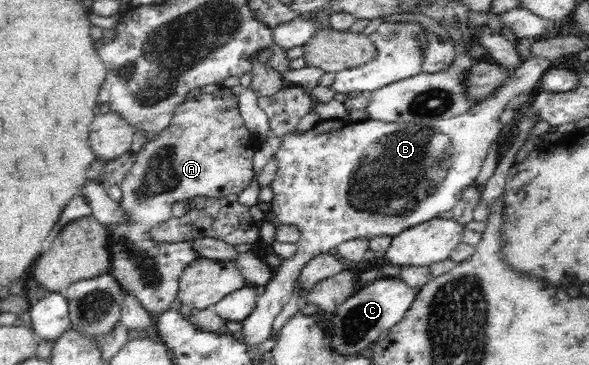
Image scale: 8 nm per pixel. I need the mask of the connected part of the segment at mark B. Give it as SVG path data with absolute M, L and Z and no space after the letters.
M530 55L488 97L474 102L465 112L450 119L425 118L410 123L386 123L370 119L358 123L346 119L328 119L308 131L282 134L281 145L275 154L277 169L269 185L274 193L270 215L276 215L282 224L296 226L300 230L300 237L295 243L295 254L276 267L264 293L258 296L252 313L241 321L241 334L247 347L258 347L272 335L272 322L288 303L294 282L310 258L322 252L333 252L341 243L353 239L398 235L452 209L462 189L475 184L488 148L497 141L502 129L500 115L506 111L510 100L521 93L529 94L552 67L552 62L550 57Z

